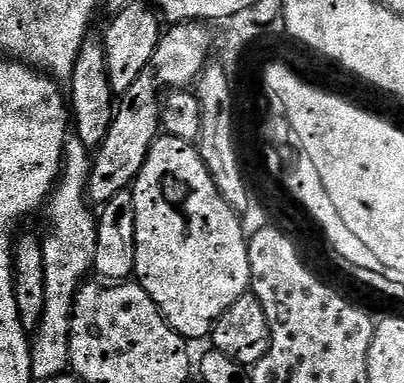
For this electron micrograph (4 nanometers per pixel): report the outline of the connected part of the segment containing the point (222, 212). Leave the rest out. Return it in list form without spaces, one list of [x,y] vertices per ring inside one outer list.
[[[168,135],[158,136],[157,142],[151,147],[151,151],[147,155],[147,163],[143,163],[143,171],[139,171],[136,181],[131,186],[133,202],[135,203],[135,281],[136,284],[143,287],[143,291],[147,291],[147,295],[151,295],[151,299],[155,303],[155,307],[159,307],[161,314],[165,316],[165,321],[178,335],[185,338],[190,343],[196,343],[200,337],[208,338],[212,334],[213,328],[217,320],[223,315],[223,311],[227,311],[227,307],[231,307],[231,303],[235,303],[235,299],[239,299],[245,293],[250,292],[249,280],[251,279],[251,263],[249,262],[249,237],[247,229],[241,226],[242,218],[234,211],[231,206],[225,202],[223,195],[219,195],[219,191],[215,187],[215,183],[211,179],[211,175],[207,171],[207,167],[203,163],[201,154],[196,144],[184,141],[178,137]]]

